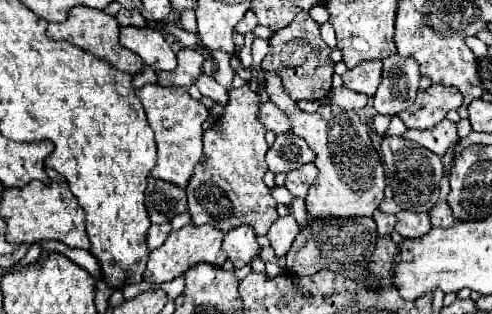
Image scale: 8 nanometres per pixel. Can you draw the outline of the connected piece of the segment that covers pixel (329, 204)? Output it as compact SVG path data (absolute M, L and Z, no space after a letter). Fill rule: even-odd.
M265 76L265 92L291 120L293 132L307 140L317 154L315 166L319 176L315 186L309 188L307 212L311 216L373 216L383 202L385 172L379 150L373 146L367 124L361 122L357 112L347 112L335 104L321 104L315 114L301 112L295 102L285 94L279 76Z

